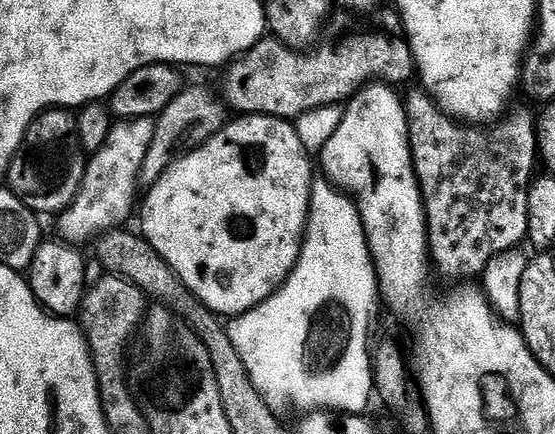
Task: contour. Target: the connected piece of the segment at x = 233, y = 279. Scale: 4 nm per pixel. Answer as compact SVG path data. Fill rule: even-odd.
M249 114L236 116L231 121L220 127L220 130L212 137L205 140L200 146L189 149L183 156L177 157L161 178L143 195L144 215L140 218L139 229L142 237L156 249L158 256L166 260L166 264L180 277L180 282L193 296L204 306L211 308L217 316L232 314L239 316L248 310L253 310L258 304L265 302L271 294L275 294L280 286L296 267L296 261L300 259L300 247L304 245L304 232L307 228L308 210L311 204L312 186L312 162L310 153L303 146L302 140L291 121L274 118L270 115Z

